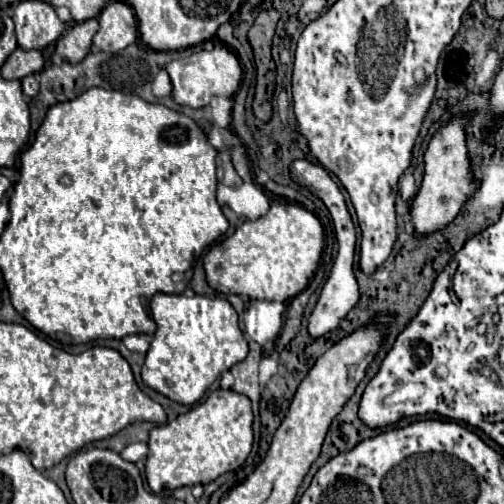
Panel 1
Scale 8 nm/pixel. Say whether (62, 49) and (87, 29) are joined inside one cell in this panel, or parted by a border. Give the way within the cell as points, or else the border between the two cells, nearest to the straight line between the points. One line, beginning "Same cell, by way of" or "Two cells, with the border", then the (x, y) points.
Same cell, by way of (61, 44)

